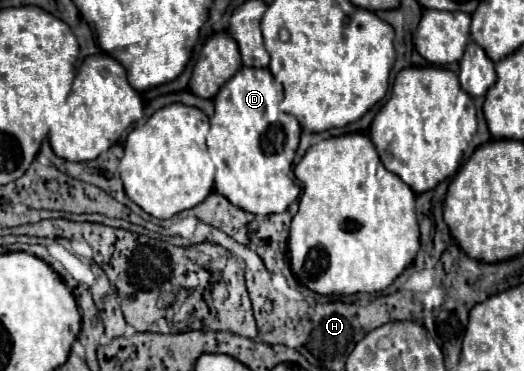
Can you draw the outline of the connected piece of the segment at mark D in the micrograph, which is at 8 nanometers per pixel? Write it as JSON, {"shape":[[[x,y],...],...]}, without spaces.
{"shape":[[[242,68],[216,94],[215,112],[213,116],[208,116],[210,128],[206,134],[206,148],[208,162],[214,166],[212,192],[220,192],[236,208],[258,216],[284,212],[300,194],[300,188],[290,178],[290,170],[302,128],[296,118],[280,110],[280,100],[284,100],[284,86],[278,84],[266,68]]]}

